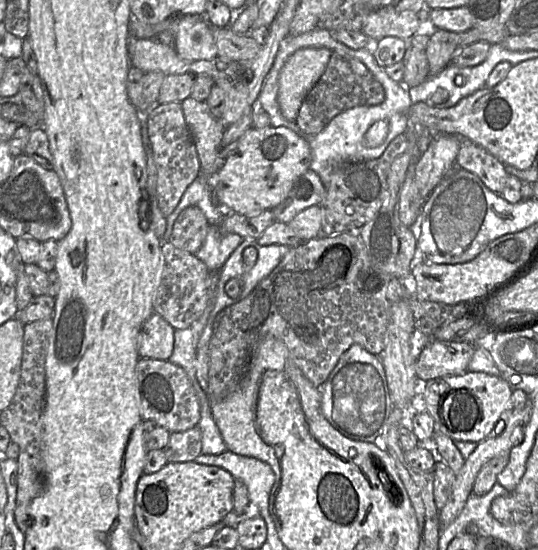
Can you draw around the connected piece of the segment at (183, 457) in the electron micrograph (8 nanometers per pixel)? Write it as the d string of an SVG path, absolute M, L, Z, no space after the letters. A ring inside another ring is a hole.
M199 427L184 432L171 433L169 442L162 449L168 463L193 462L202 454L202 433Z

